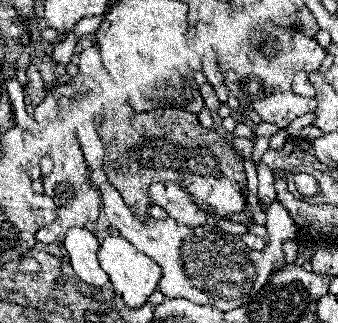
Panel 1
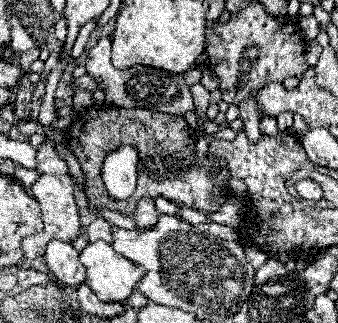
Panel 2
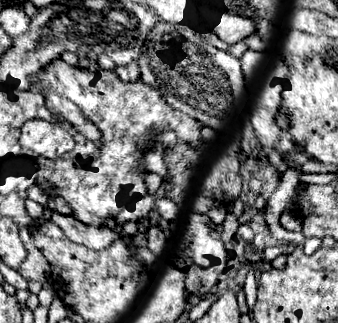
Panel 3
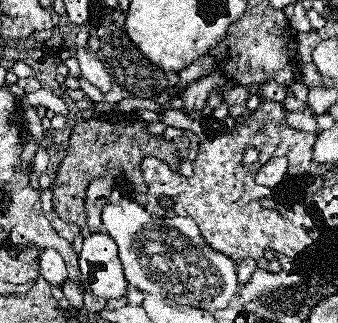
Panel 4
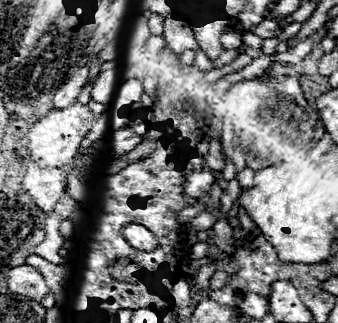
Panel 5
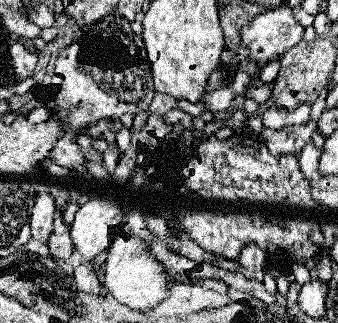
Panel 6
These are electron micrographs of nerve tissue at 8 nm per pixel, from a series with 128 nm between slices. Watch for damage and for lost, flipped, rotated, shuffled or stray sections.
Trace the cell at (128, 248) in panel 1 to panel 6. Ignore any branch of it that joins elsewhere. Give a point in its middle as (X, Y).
(95, 225)

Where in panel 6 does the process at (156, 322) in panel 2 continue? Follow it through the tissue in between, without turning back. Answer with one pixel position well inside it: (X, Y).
(87, 281)

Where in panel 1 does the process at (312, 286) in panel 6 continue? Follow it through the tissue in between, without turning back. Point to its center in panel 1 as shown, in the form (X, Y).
(335, 317)

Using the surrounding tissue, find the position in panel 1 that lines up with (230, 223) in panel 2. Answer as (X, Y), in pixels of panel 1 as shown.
(238, 215)

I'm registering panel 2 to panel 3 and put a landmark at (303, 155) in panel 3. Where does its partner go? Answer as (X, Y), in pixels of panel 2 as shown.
(14, 182)

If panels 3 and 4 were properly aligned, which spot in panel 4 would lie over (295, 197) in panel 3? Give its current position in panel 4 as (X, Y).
(15, 125)

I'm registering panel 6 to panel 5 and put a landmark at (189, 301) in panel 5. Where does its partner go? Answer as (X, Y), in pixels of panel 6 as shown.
(292, 120)

